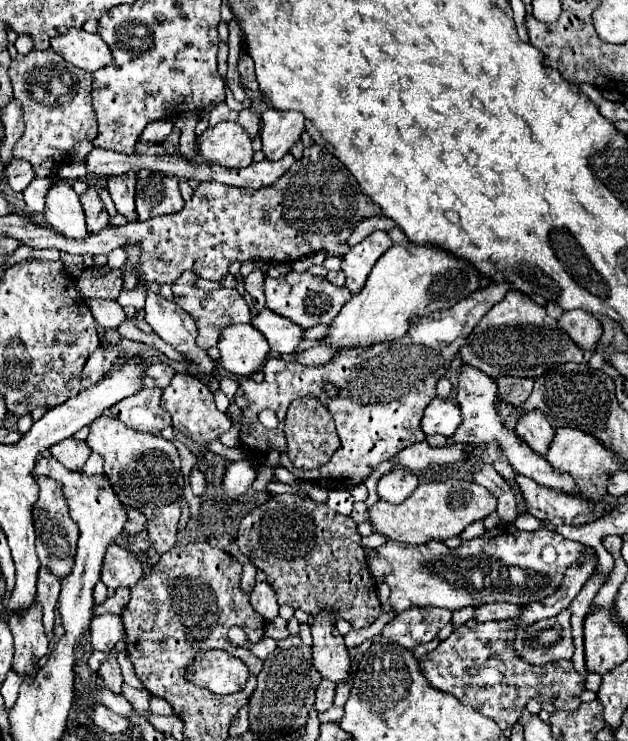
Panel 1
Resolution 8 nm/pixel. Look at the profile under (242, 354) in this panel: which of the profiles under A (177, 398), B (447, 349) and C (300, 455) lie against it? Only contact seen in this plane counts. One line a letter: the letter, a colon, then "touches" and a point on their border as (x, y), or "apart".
A: apart
B: touches (265, 361)
C: apart

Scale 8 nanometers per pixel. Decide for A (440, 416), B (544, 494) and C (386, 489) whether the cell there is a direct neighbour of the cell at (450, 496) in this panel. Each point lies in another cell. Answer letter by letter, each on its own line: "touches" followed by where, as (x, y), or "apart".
A: apart
B: apart
C: touches (403, 500)

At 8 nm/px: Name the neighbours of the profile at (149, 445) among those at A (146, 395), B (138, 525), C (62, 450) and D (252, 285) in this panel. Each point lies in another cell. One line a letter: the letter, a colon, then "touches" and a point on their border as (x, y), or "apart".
A: touches (130, 427)
B: touches (133, 508)
C: touches (88, 445)
D: apart

